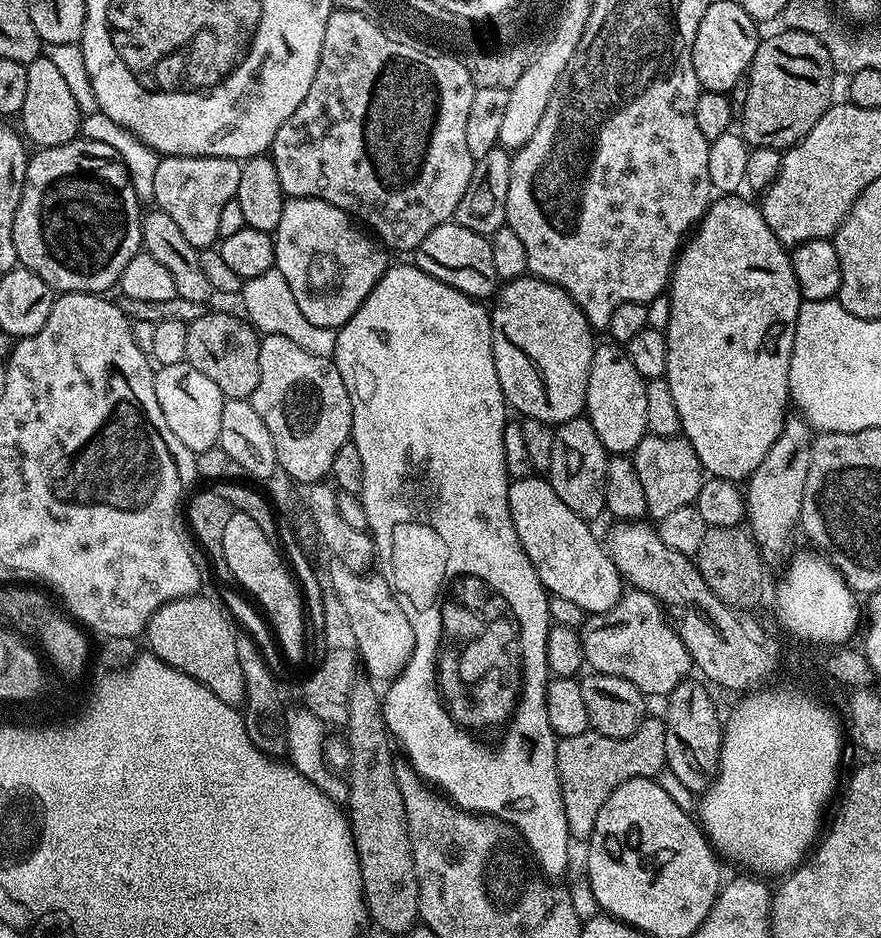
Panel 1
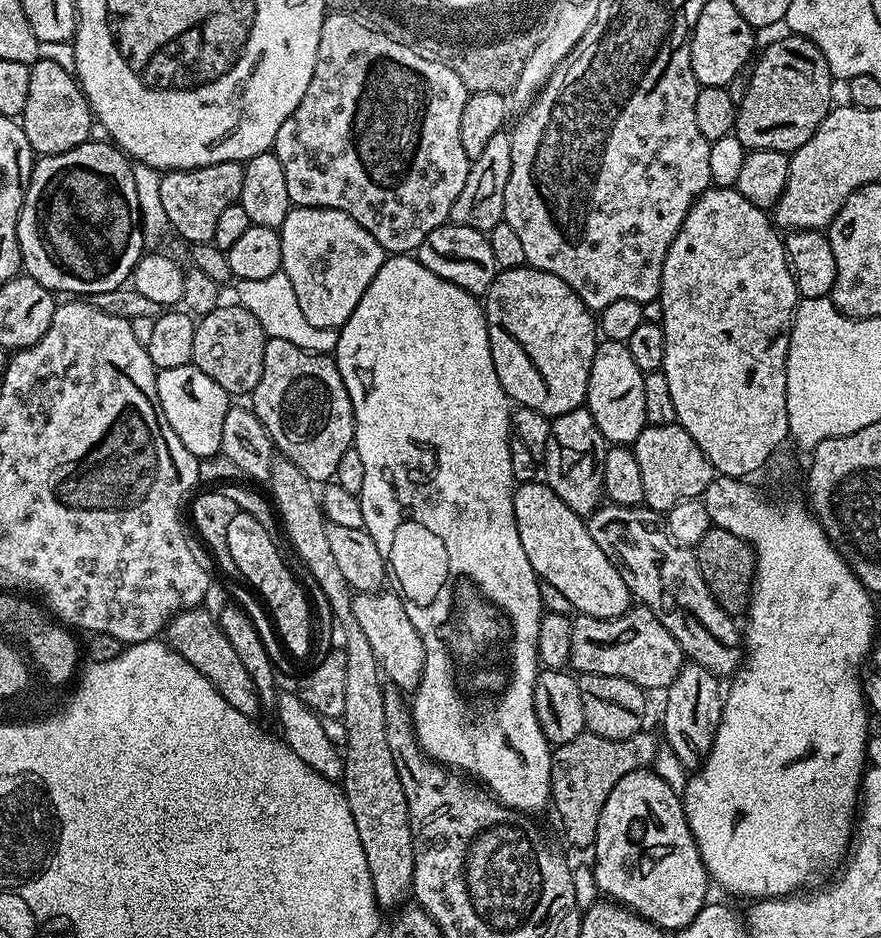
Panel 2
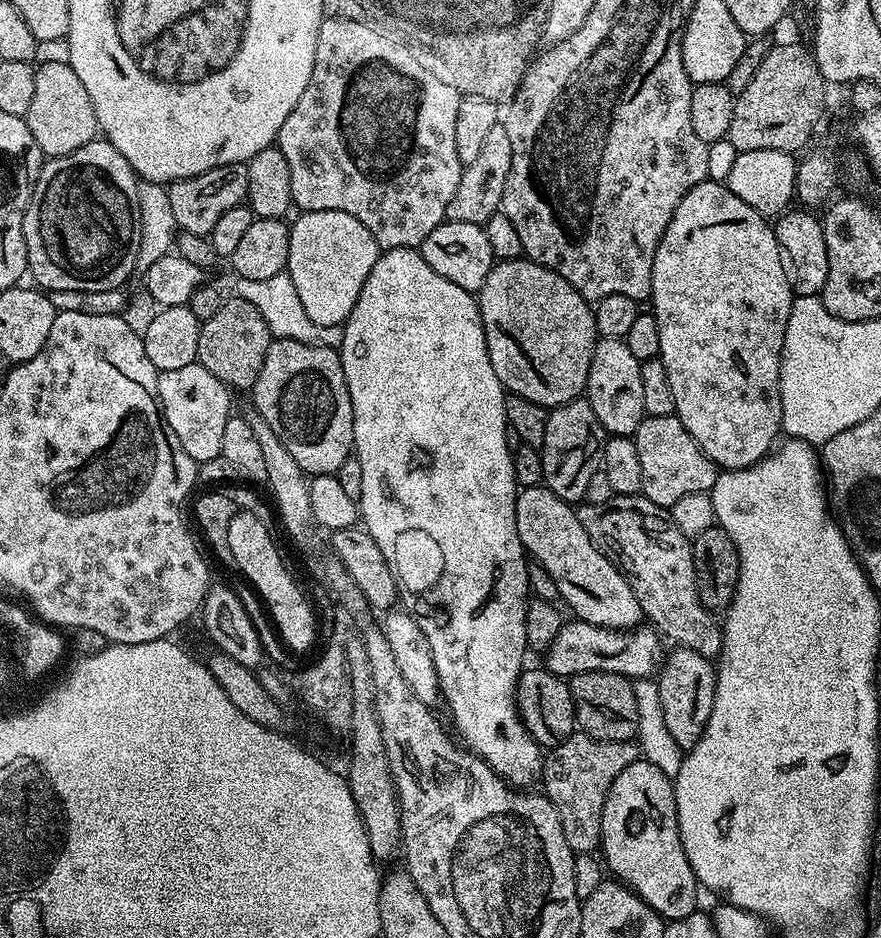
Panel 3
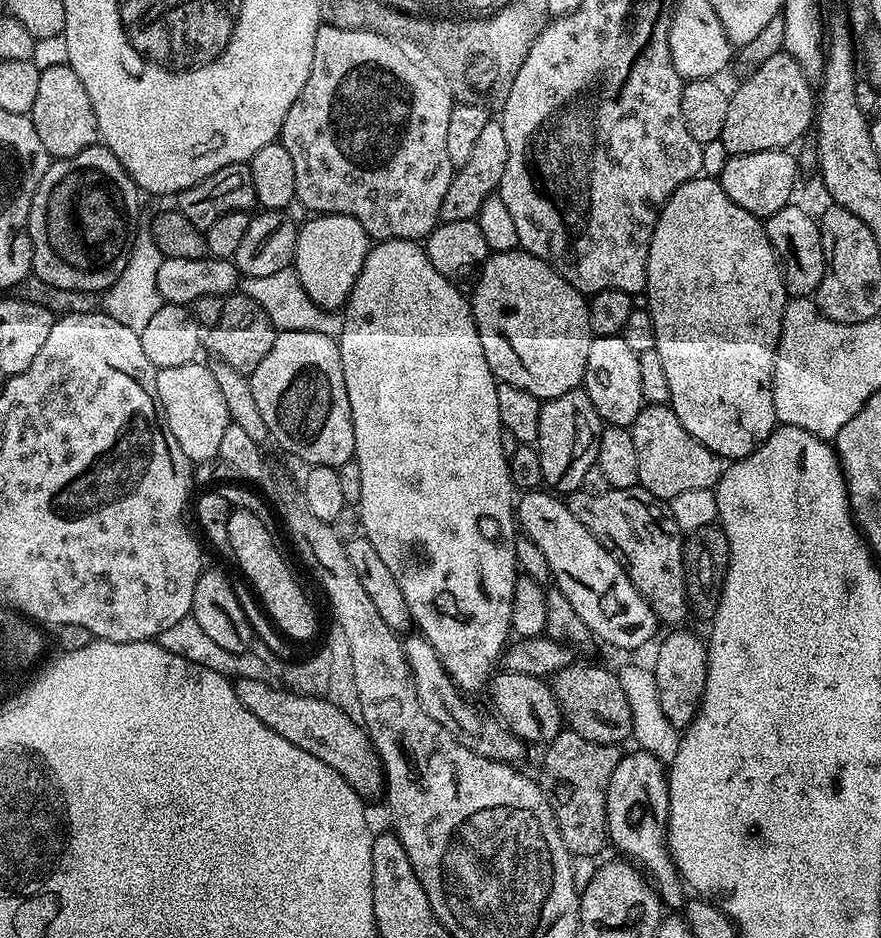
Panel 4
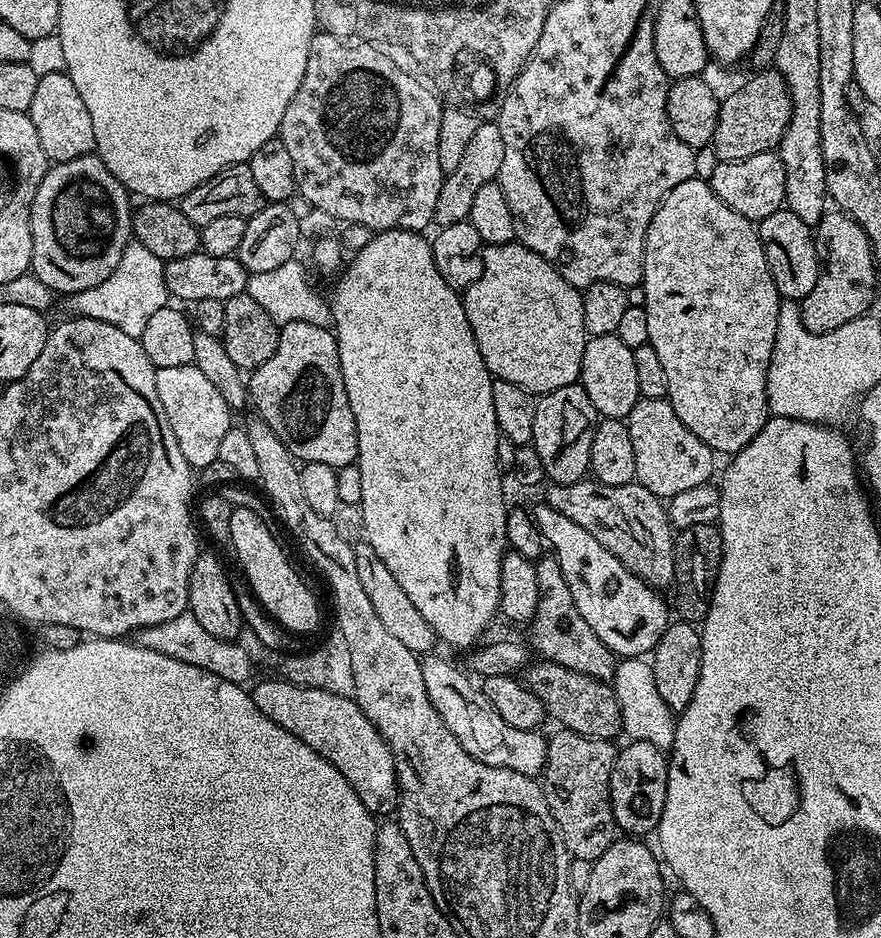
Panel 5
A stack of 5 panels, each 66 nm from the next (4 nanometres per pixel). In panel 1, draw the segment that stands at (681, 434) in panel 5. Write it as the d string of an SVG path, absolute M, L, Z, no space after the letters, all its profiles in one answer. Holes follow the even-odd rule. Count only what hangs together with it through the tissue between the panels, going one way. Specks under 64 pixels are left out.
M646 435L632 453L634 470L638 470L638 478L642 481L642 490L646 494L648 516L653 521L666 518L674 510L687 504L695 505L698 494L702 490L706 473L698 454L694 454L694 446L680 436Z

